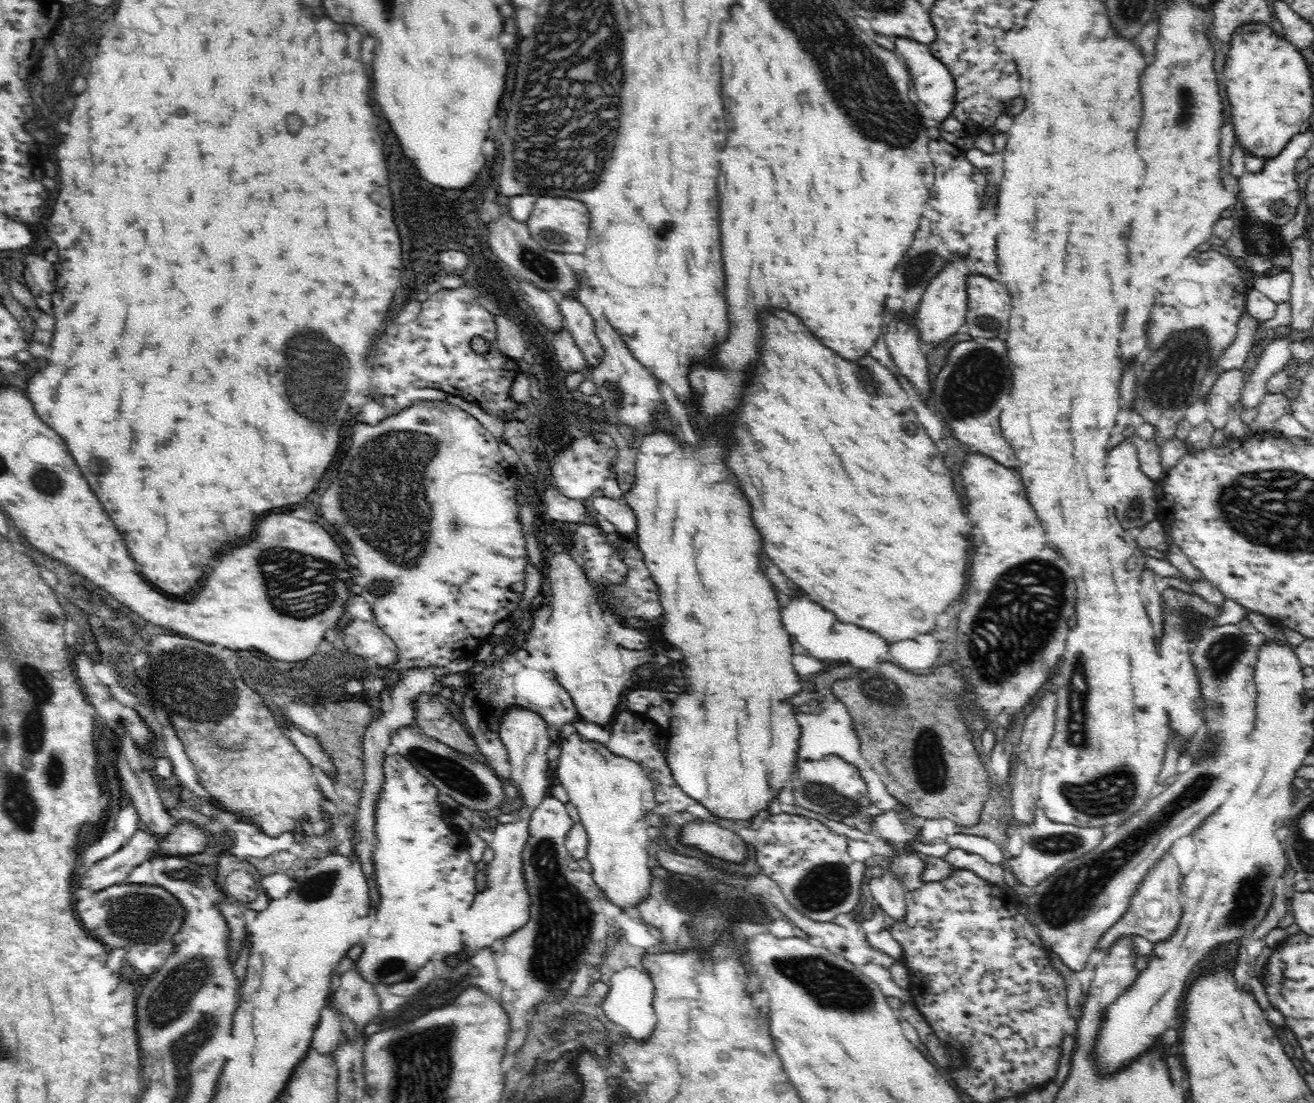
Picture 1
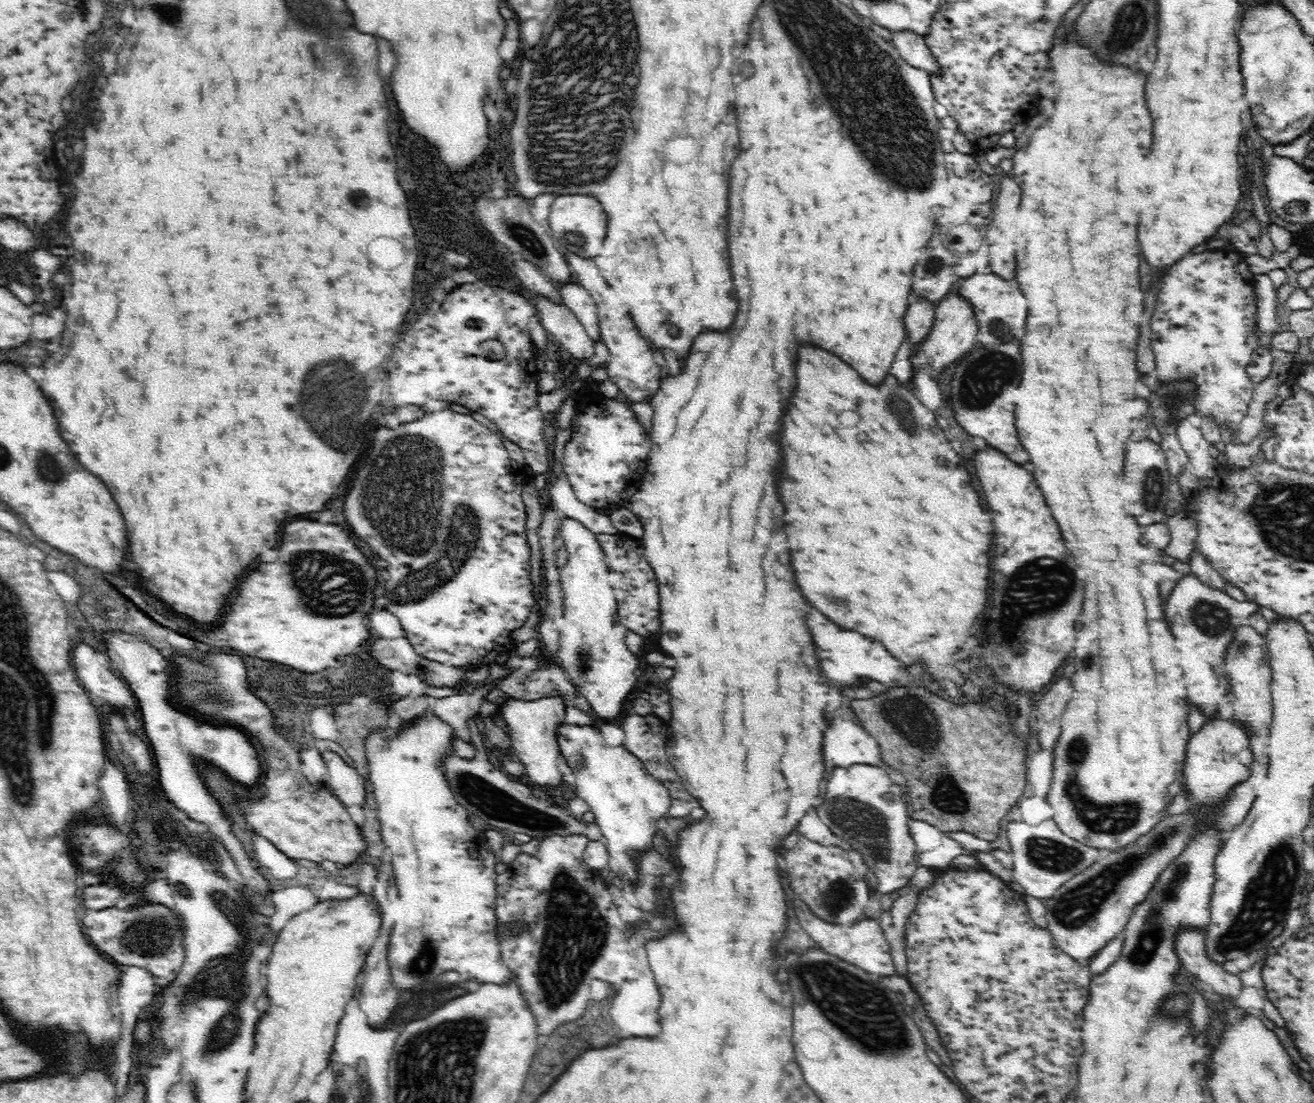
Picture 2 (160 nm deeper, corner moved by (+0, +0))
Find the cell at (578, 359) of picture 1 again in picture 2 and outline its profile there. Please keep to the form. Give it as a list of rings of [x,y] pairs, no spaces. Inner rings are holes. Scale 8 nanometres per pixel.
[[[548,299],[536,300],[540,310],[539,323],[566,348],[574,358],[594,356],[594,342],[585,332],[577,316],[564,303],[550,304]]]

